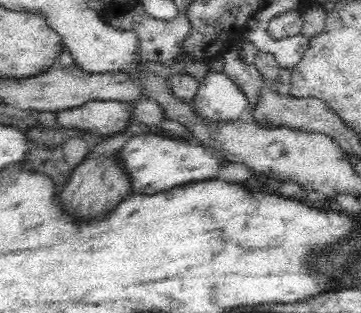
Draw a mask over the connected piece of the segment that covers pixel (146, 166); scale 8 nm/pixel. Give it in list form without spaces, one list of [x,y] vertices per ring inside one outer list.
[[[142,134],[131,138],[119,151],[121,165],[125,165],[125,173],[133,178],[133,192],[163,192],[181,184],[201,182],[207,178],[217,176],[219,172],[219,158],[213,158],[203,150],[203,146],[191,146],[185,142],[159,138],[155,134]]]

